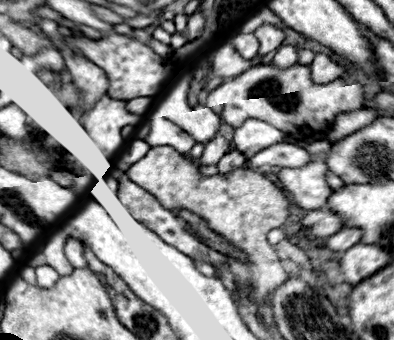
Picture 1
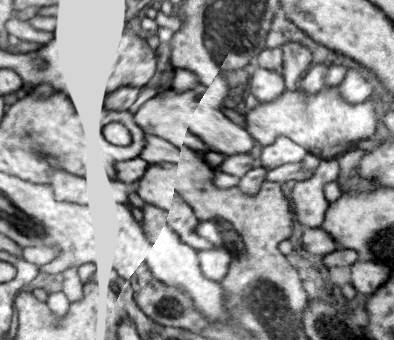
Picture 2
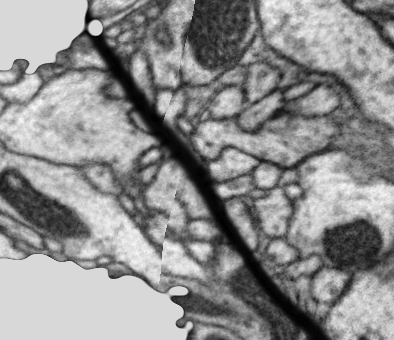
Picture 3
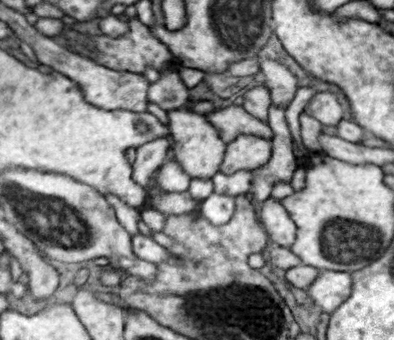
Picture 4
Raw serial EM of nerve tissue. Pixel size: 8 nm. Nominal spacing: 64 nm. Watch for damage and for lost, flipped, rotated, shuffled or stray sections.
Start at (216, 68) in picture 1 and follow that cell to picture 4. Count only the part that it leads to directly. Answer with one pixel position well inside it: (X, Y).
(257, 102)

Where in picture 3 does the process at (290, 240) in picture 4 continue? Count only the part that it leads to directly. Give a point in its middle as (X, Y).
(274, 211)

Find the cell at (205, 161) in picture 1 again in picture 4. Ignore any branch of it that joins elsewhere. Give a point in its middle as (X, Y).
(200, 190)

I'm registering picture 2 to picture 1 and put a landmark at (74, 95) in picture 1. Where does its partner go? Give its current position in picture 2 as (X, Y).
(26, 111)

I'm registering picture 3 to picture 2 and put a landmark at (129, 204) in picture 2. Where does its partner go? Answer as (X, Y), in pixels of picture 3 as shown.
(127, 198)

